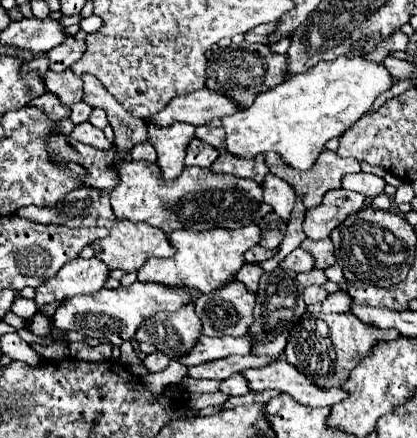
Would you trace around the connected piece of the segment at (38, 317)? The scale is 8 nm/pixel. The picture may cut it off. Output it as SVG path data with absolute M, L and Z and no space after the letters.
M34 314L34 318L30 320L30 324L26 322L26 326L30 328L30 332L34 332L36 336L46 336L50 332L50 326L48 326L48 318L42 316L42 314Z

